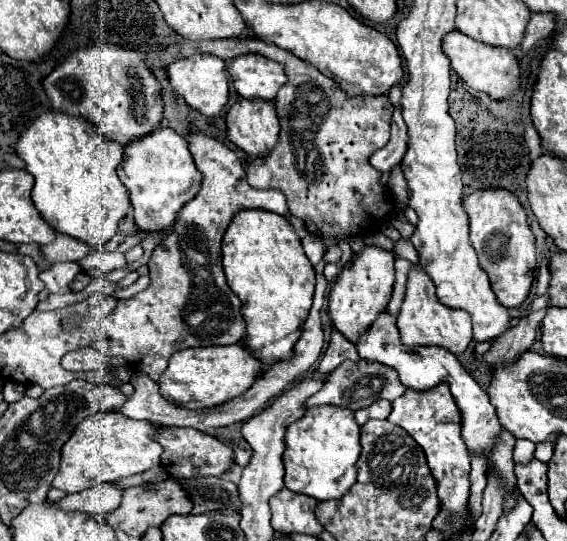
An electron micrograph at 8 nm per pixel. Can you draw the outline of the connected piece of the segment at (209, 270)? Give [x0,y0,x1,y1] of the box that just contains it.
[81,128,291,382]

